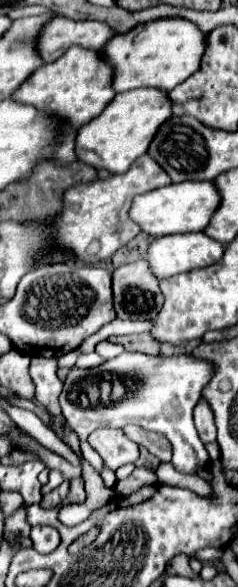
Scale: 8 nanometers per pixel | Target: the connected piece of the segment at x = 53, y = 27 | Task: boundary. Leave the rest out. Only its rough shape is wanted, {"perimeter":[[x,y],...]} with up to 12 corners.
{"perimeter":[[54,17],[36,51],[56,61],[72,45],[98,51],[114,31],[104,23]]}

